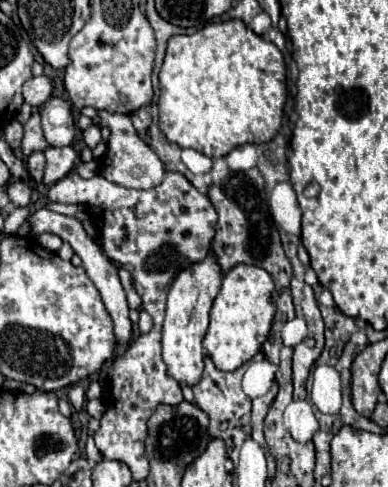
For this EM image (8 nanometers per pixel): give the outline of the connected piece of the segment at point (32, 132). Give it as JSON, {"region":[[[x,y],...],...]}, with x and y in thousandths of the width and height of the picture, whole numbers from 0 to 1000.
{"region":[[[88,226],[77,246],[62,255],[57,312],[62,312],[62,320],[77,320],[82,312],[113,312],[119,304],[124,304],[124,292],[103,263],[103,234],[98,234],[98,226]]]}

